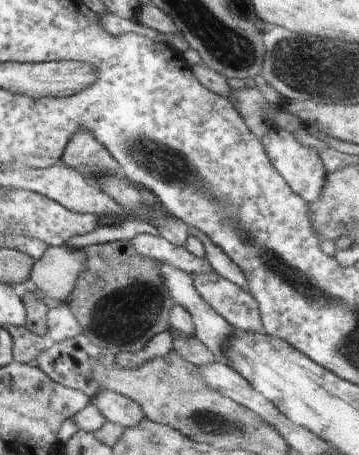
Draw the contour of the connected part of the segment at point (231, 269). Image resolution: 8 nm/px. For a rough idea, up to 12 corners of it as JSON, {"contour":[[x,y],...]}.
{"contour":[[190,228],[213,271],[249,291],[241,268],[201,230]]}

